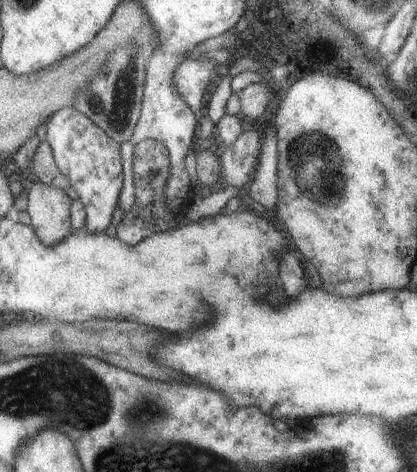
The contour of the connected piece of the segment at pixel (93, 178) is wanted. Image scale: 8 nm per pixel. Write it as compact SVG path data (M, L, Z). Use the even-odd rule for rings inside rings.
M74 107L57 110L45 122L40 134L44 134L51 148L56 168L68 179L82 203L85 214L84 232L104 232L112 222L110 217L123 185L119 144Z

